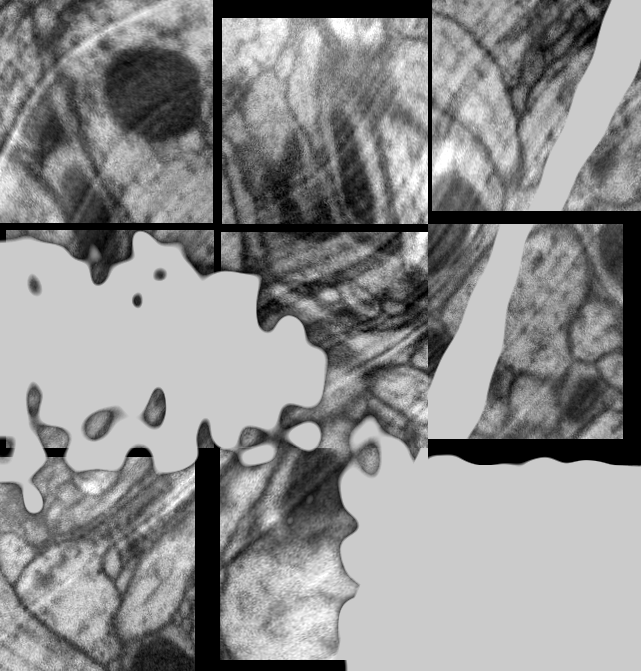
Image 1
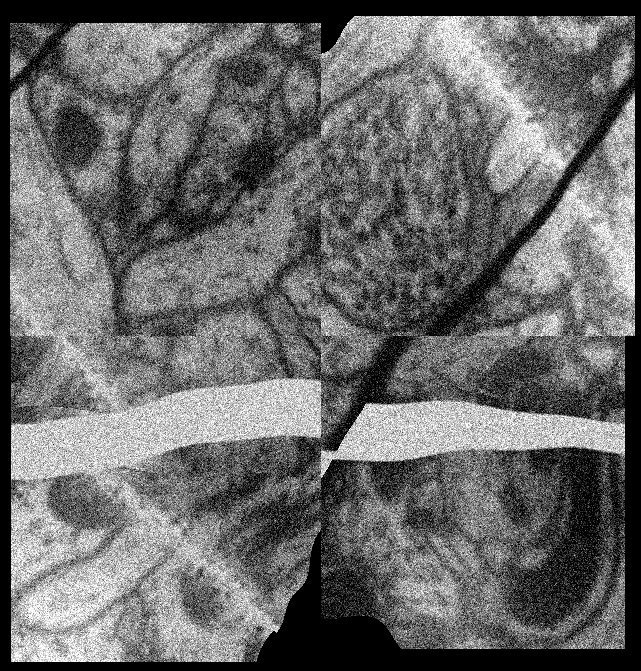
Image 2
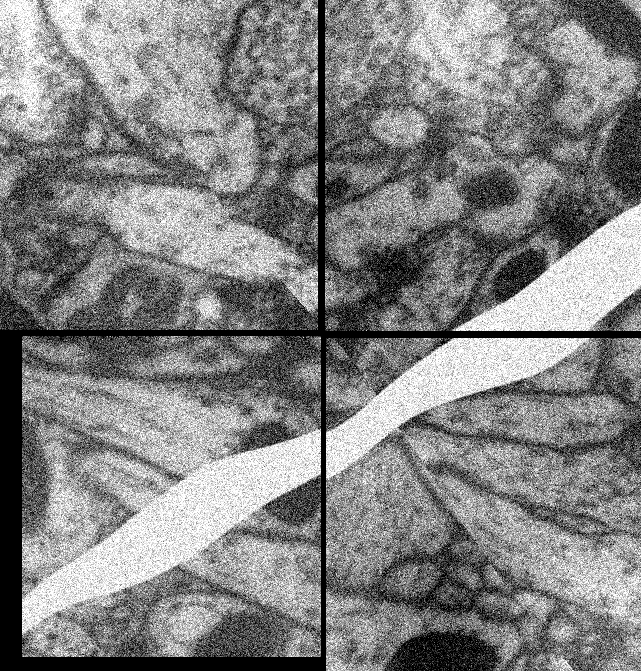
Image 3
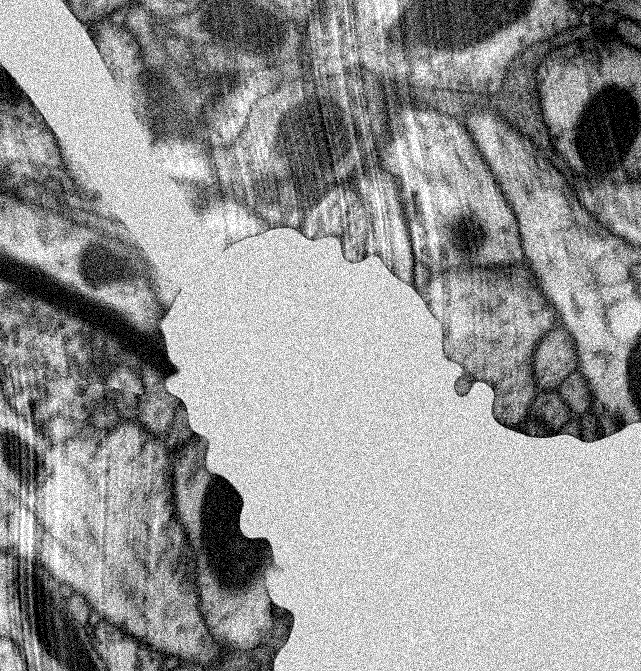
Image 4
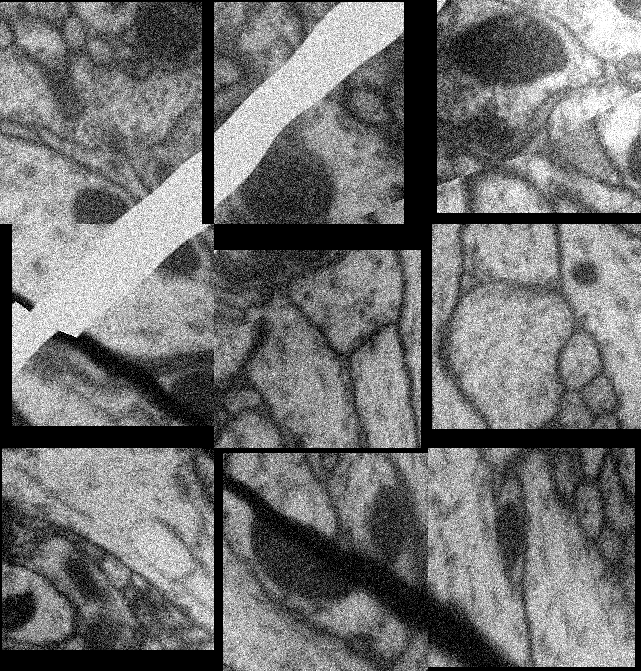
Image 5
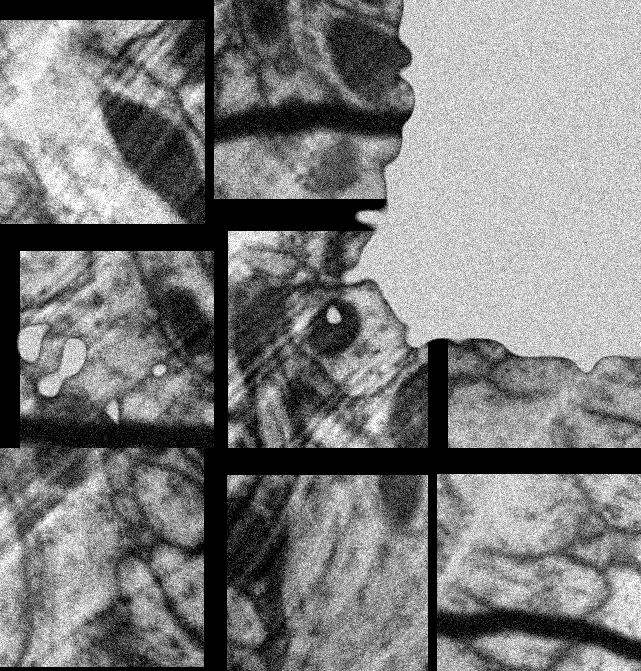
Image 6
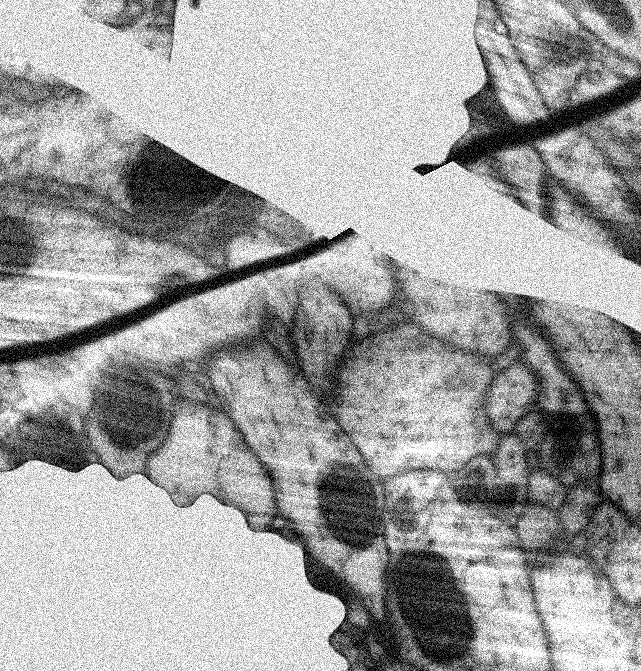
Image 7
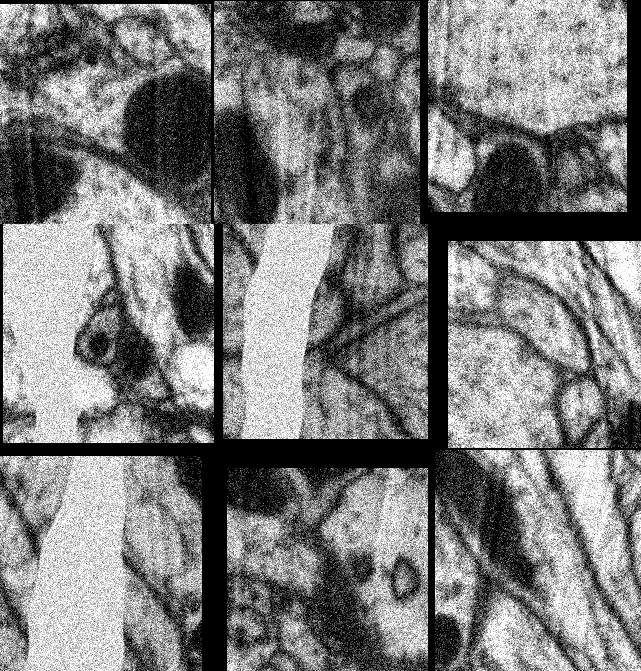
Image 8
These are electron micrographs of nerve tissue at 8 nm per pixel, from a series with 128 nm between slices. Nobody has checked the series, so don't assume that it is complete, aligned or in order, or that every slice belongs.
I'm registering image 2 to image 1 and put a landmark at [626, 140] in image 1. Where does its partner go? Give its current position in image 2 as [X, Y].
[207, 600]

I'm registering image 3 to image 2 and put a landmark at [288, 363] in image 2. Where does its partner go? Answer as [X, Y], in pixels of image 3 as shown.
[391, 584]

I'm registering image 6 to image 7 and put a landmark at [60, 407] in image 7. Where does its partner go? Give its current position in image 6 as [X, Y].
[181, 130]

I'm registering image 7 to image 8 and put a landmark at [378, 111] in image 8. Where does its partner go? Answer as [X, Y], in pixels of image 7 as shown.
[556, 566]

